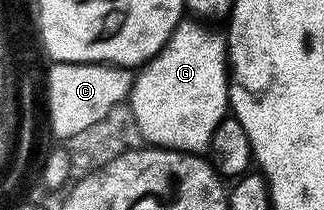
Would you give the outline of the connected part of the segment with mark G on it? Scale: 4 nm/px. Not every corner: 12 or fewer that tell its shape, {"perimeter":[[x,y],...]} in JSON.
{"perimeter":[[178,21],[128,97],[147,145],[199,154],[228,115],[227,37]]}

